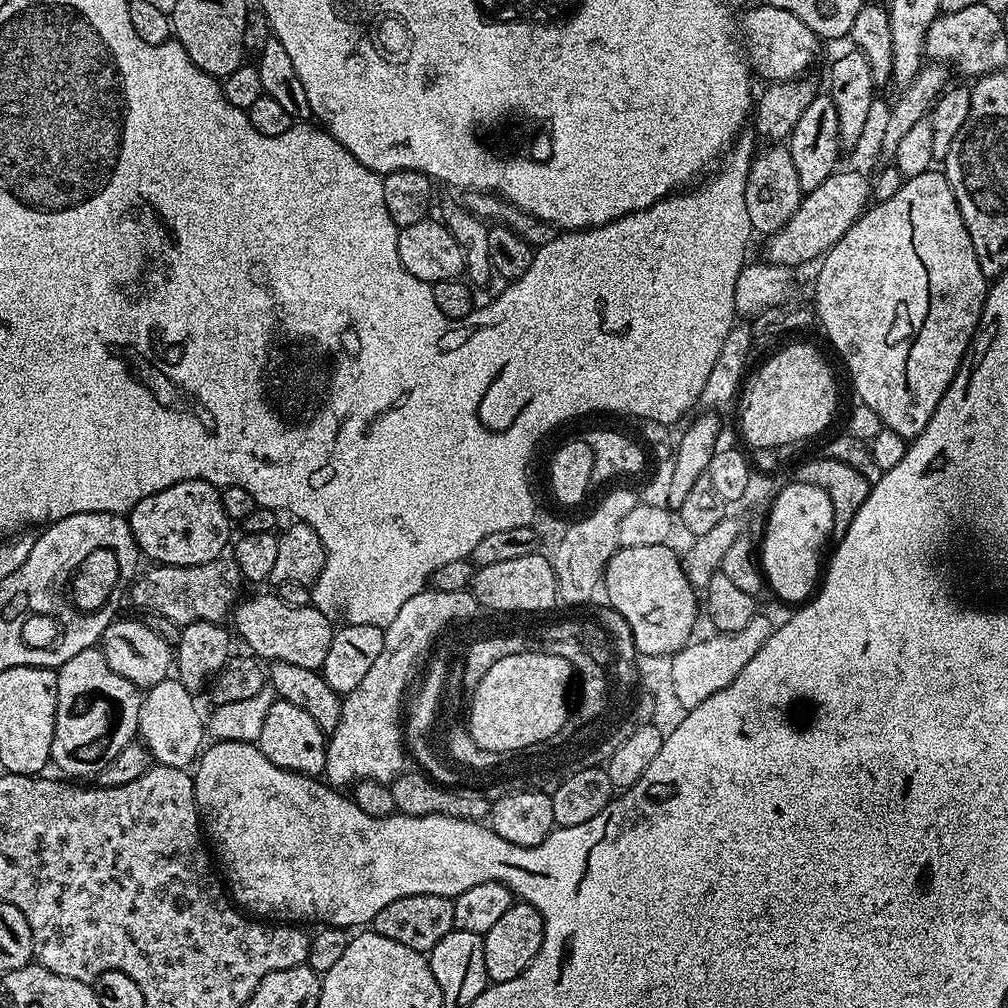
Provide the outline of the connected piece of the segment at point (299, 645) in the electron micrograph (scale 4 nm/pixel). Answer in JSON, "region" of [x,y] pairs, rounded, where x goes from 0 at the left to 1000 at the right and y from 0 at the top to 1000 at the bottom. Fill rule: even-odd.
{"region":[[[277,590],[239,594],[232,604],[234,627],[249,650],[262,657],[279,655],[288,661],[320,664],[331,626],[330,616],[309,601],[297,603],[278,596]]]}

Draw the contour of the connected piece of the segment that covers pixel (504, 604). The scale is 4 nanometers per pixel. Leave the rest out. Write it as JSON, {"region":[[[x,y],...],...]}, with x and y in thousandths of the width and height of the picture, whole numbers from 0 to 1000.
{"region":[[[532,546],[522,553],[473,563],[468,569],[466,586],[477,604],[489,603],[492,607],[532,609],[530,607],[540,607],[554,599],[552,569],[547,555],[543,551],[535,552]]]}

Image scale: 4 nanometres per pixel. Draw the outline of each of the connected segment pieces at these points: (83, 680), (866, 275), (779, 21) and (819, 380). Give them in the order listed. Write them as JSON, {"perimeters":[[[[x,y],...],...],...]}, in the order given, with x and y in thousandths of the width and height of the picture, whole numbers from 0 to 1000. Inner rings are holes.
{"perimeters":[[[[98,642],[86,643],[85,645],[81,645],[81,649],[73,649],[73,653],[69,653],[69,657],[65,657],[58,664],[56,667],[56,676],[58,677],[58,685],[56,686],[56,715],[54,716],[54,736],[52,737],[51,757],[53,759],[57,758],[67,769],[64,770],[67,772],[75,772],[71,770],[94,771],[95,767],[100,766],[106,758],[113,756],[113,751],[116,750],[117,744],[121,744],[126,738],[130,738],[136,733],[137,704],[141,691],[140,684],[136,683],[134,679],[130,679],[125,673],[121,673],[121,669],[109,665],[109,657],[105,657],[103,648]]],[[[922,169],[910,175],[900,176],[895,188],[891,188],[887,196],[866,201],[849,217],[847,224],[843,224],[843,228],[835,232],[833,239],[815,255],[812,265],[813,271],[810,274],[808,313],[812,321],[813,317],[822,339],[829,344],[830,351],[837,356],[837,361],[841,364],[841,373],[845,376],[846,387],[849,388],[848,396],[854,401],[863,403],[863,407],[871,411],[876,424],[887,427],[887,431],[895,431],[895,435],[899,438],[908,437],[911,431],[915,431],[915,427],[919,427],[919,419],[923,419],[931,399],[935,399],[935,391],[938,391],[942,379],[946,379],[950,371],[956,352],[964,341],[964,333],[972,323],[974,308],[982,285],[981,275],[976,274],[974,264],[970,264],[970,252],[966,252],[966,240],[962,240],[958,220],[954,220],[954,208],[950,208],[946,188],[942,188],[942,181],[936,170]]],[[[754,2],[733,21],[736,33],[736,48],[745,70],[758,78],[758,81],[784,80],[799,74],[801,67],[810,60],[810,51],[815,48],[813,37],[796,22],[796,18],[788,18],[784,10],[776,10],[772,6],[764,6]]],[[[786,341],[768,350],[744,377],[745,373],[737,382],[732,402],[734,429],[746,446],[777,440],[790,442],[793,437],[812,432],[829,409],[829,377],[825,365],[806,341]]]]}

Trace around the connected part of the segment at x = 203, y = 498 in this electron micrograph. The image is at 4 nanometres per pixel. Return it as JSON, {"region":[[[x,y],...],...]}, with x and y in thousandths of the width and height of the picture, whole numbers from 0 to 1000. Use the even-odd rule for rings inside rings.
{"region":[[[186,476],[177,478],[149,494],[141,494],[137,502],[133,502],[126,509],[127,521],[135,535],[135,543],[144,553],[147,552],[155,560],[169,562],[196,562],[200,558],[217,556],[223,551],[222,543],[226,540],[226,531],[232,524],[231,517],[227,516],[224,506],[220,506],[218,485],[203,476]]]}

